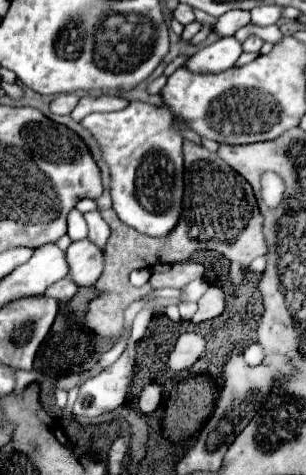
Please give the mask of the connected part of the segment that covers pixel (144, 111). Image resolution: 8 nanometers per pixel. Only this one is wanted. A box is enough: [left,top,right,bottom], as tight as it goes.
[81,101,183,237]

